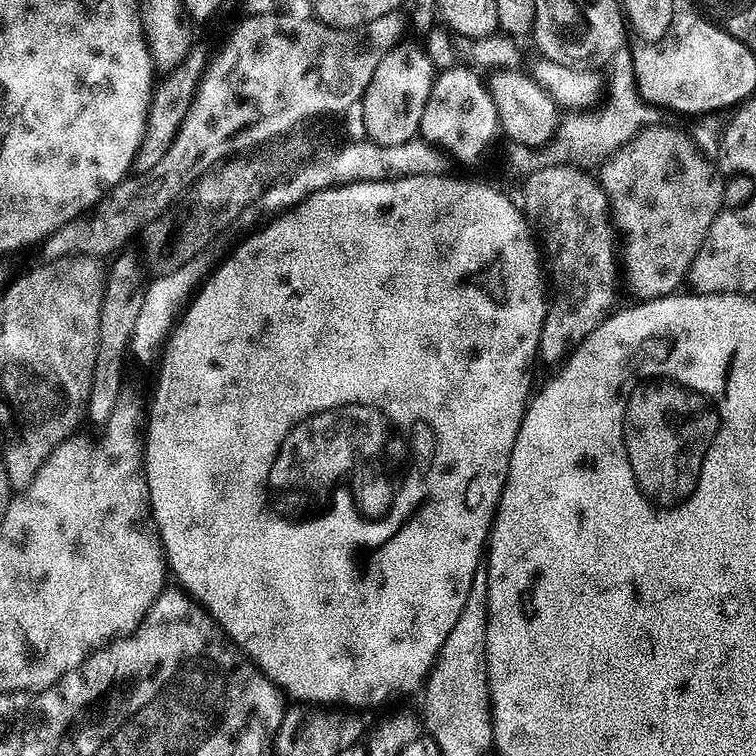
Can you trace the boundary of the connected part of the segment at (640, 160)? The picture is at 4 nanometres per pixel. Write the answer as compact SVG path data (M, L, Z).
M660 127L642 129L598 168L598 183L608 199L610 219L622 237L622 248L624 244L622 276L628 279L628 288L637 301L671 296L679 289L676 287L685 281L688 267L710 230L710 222L714 222L724 203L724 180L717 165L700 152L687 133Z

